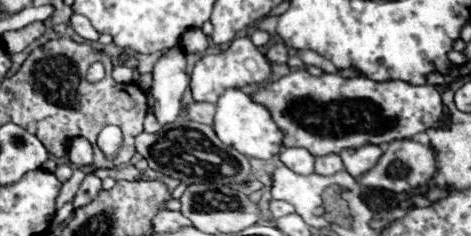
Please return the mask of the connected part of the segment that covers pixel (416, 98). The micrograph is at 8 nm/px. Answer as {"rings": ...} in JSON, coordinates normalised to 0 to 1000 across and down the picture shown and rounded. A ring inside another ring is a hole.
{"rings":[[[650,297],[616,305],[611,322],[556,364],[535,415],[573,458],[582,517],[603,551],[603,619],[637,619],[650,627],[662,661],[722,653],[735,627],[764,627],[777,610],[824,610],[832,593],[862,593],[892,559],[913,551],[938,492],[938,424],[934,390],[913,364],[875,364],[854,339],[828,347],[794,347],[773,322],[726,331],[718,314],[684,314],[658,322]]]}

